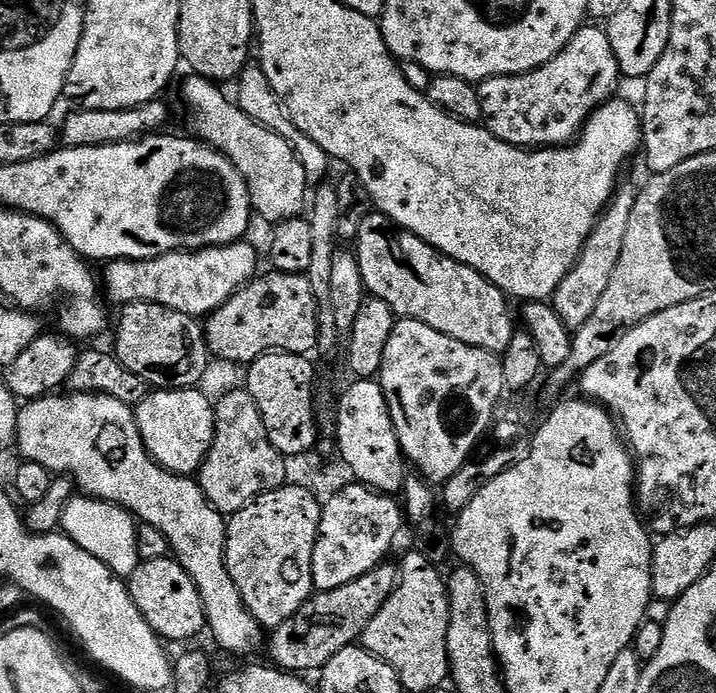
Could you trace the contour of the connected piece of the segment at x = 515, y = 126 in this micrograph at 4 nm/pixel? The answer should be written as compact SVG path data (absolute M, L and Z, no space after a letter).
M600 26L580 28L566 42L566 46L550 62L538 66L533 72L523 72L517 76L495 76L489 80L479 81L478 98L482 106L480 115L483 127L488 129L494 138L516 148L535 150L537 148L558 148L567 146L577 139L581 128L589 116L605 101L613 99L616 83L622 80L618 60L610 47L607 31Z

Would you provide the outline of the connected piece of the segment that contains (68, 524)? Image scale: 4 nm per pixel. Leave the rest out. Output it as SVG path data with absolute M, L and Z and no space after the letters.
M83 494L73 495L72 501L60 519L60 528L64 535L70 537L86 554L94 554L98 562L111 568L115 576L127 578L134 574L141 558L136 545L136 530L138 524L131 512L119 508L116 504L107 504L105 500L93 500Z

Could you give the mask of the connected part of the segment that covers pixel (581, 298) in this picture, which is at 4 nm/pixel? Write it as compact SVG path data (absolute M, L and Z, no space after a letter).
M621 187L612 196L602 215L592 227L592 232L584 242L584 248L576 260L575 266L562 278L556 291L550 297L550 303L560 315L564 325L575 330L594 314L594 306L598 306L598 298L602 298L606 286L610 286L610 278L614 274L614 266L618 266L618 254L622 254L622 238L626 238L626 222L630 218L630 210L634 208L636 197L633 189Z

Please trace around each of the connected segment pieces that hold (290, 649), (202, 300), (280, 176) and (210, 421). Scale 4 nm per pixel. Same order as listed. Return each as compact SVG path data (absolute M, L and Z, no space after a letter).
M390 562L379 564L361 578L340 586L337 590L315 593L286 622L271 631L271 663L293 674L315 673L338 650L351 647L364 633L374 615L387 602L399 580L397 567Z
M249 242L223 244L217 248L198 248L194 252L171 252L149 260L114 260L102 272L102 288L108 291L110 299L116 306L133 304L134 302L150 302L161 304L170 310L178 310L187 316L207 318L212 312L225 304L229 297L244 287L257 275L256 248Z
M195 74L189 75L189 77L189 80L184 84L184 104L188 107L189 114L192 115L191 135L213 148L214 151L223 154L235 166L238 174L242 174L252 199L252 211L259 219L261 216L264 220L279 222L299 217L301 215L300 207L303 204L305 207L306 197L309 195L310 181L302 162L298 162L298 154L294 154L290 142L286 142L286 138L282 138L282 134L274 134L274 130L254 122L254 118L247 116L239 104L233 102L229 97L229 101L227 100L216 89L219 87L213 81L207 80L205 76Z
M196 388L152 390L135 405L134 411L142 442L154 460L166 471L179 476L199 473L214 442L216 409L211 399L208 401Z

